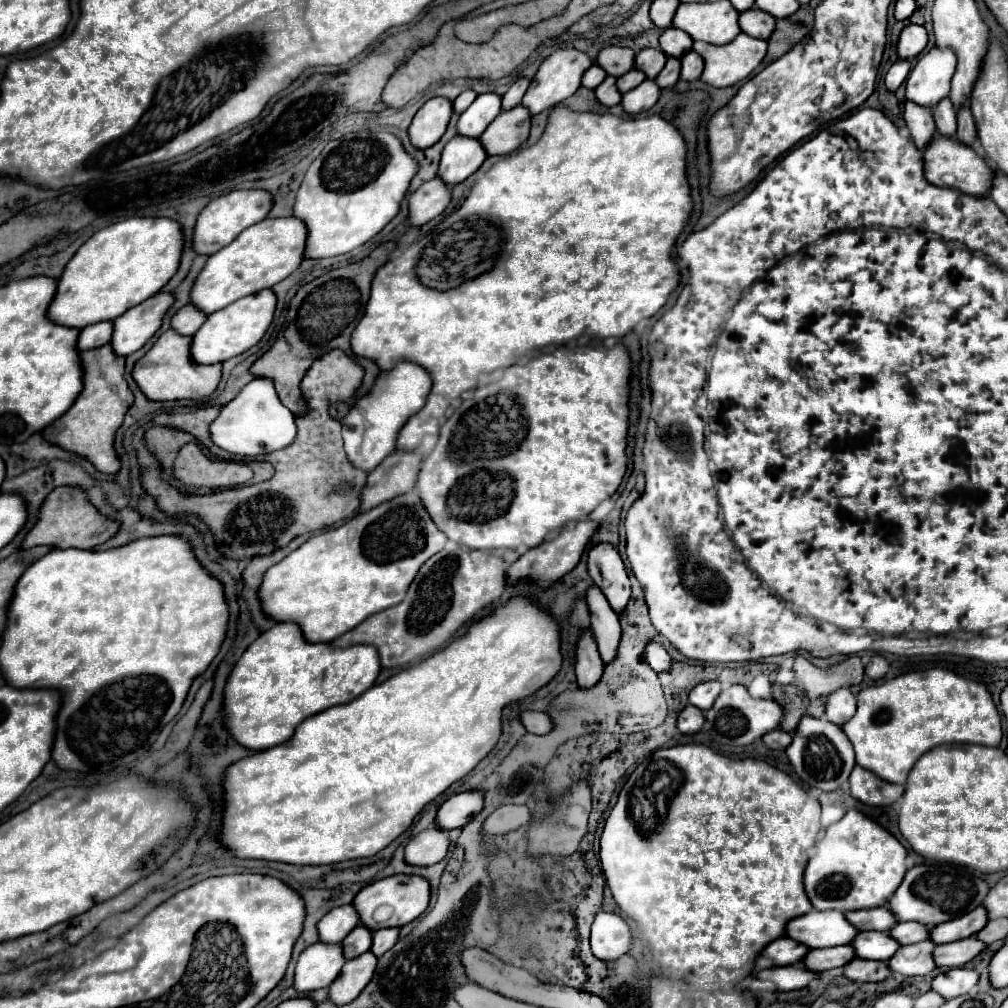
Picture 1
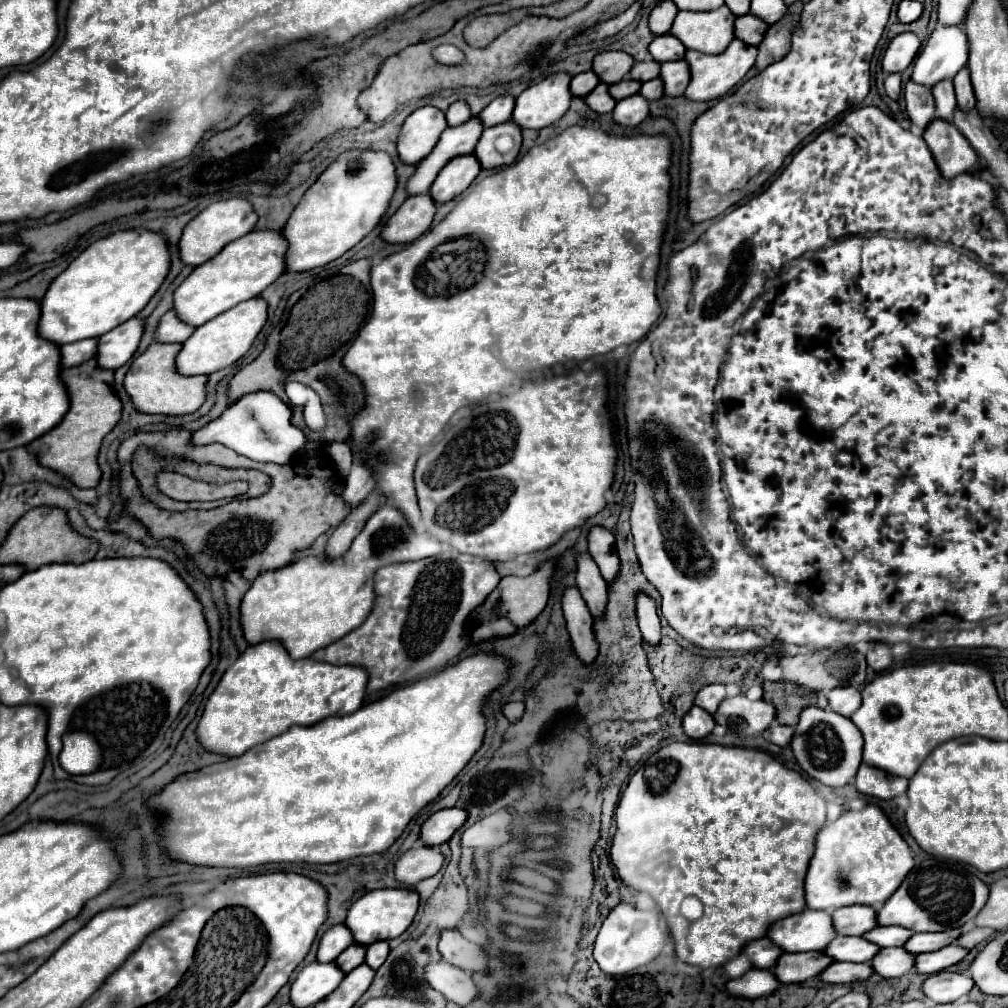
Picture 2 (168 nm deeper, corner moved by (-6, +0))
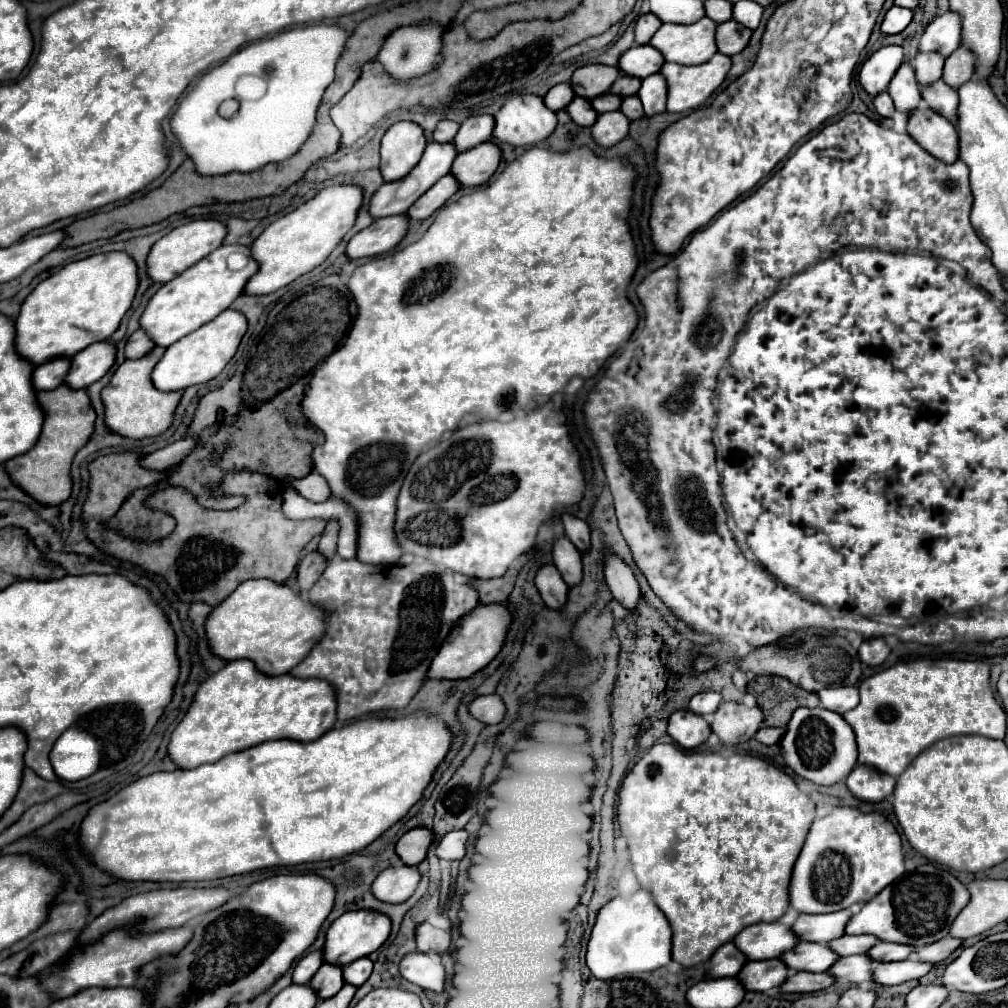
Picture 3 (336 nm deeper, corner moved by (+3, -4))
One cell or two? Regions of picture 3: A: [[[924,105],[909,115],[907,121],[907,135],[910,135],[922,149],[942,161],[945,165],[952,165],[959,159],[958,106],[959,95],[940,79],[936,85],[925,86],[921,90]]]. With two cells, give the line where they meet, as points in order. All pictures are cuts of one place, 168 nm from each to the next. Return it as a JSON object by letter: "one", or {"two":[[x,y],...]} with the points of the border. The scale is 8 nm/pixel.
{"A":{"two":[[924,105],[944,116],[956,128]]}}

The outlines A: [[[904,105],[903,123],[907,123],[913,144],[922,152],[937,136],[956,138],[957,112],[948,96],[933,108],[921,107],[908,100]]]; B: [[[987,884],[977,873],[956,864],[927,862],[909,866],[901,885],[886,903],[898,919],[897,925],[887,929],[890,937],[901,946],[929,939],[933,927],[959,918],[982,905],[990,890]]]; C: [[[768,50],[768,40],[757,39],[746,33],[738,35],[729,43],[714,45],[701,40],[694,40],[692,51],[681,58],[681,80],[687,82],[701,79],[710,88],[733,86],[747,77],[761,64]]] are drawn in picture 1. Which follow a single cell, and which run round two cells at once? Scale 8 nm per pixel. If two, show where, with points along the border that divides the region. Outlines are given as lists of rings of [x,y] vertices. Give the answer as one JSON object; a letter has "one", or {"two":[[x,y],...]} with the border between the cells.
{"A":{"two":[[932,108],[932,117],[937,135]]},"B":{"two":[[898,922],[917,921],[932,927]]},"C":{"two":[[692,51],[694,50],[704,60],[704,68],[700,77]]}}

